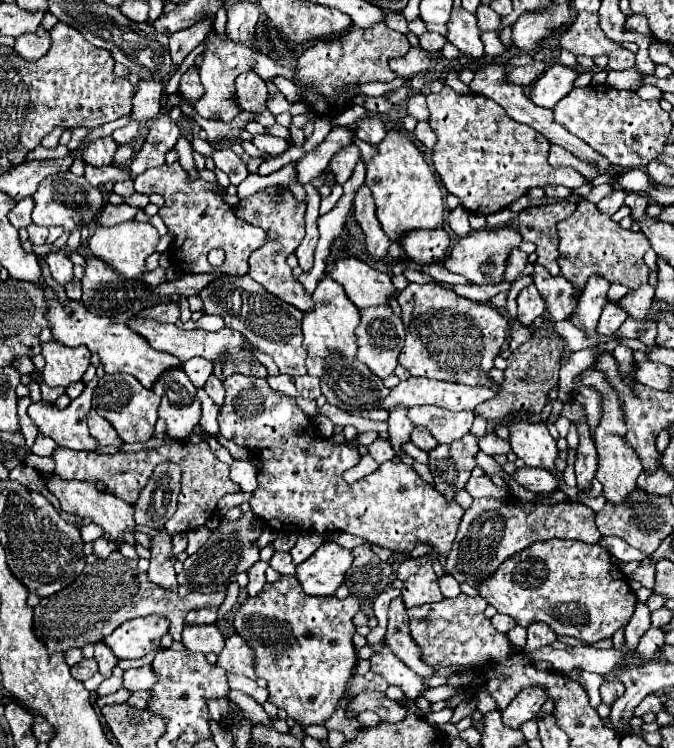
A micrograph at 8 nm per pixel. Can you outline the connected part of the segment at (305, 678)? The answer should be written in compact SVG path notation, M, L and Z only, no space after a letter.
M282 576L278 582L266 584L256 598L248 598L234 614L236 634L240 634L254 652L256 676L268 682L268 700L278 708L284 708L302 728L314 724L324 726L326 720L336 712L338 702L344 698L358 662L356 648L352 644L352 636L356 632L352 618L358 610L360 602L354 596L344 600L338 600L336 596L308 596L304 590L300 590L300 584L292 576Z

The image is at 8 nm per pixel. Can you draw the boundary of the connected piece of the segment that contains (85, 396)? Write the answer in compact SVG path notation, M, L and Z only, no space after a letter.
M90 382L90 386L86 386L86 390L64 410L54 402L32 402L28 408L28 416L38 426L38 430L50 436L58 446L72 450L96 450L98 444L90 436L86 424L92 406L92 390L94 382Z

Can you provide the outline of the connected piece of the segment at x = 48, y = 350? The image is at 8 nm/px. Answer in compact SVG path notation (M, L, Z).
M44 342L42 356L46 366L42 370L42 380L48 386L68 386L82 380L86 368L90 366L90 350L86 346L70 348L58 342Z

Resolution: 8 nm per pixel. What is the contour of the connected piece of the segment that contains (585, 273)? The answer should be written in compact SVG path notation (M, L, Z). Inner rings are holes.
M580 200L576 214L560 222L558 230L560 230L558 232L560 234L560 256L558 256L560 274L576 288L584 290L592 274L606 278L610 284L622 284L630 290L636 290L638 286L648 284L650 268L644 264L644 254L652 248L650 240L642 232L624 230L618 222L614 222L606 214L600 214L596 204L588 200Z

